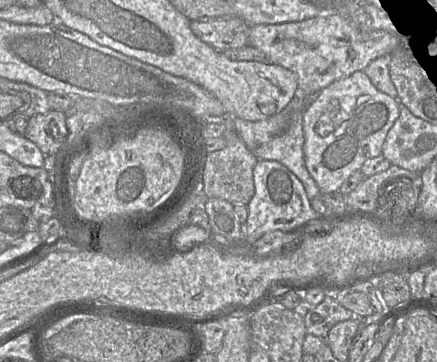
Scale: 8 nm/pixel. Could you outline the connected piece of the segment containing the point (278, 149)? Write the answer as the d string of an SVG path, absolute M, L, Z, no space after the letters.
M318 93L305 98L306 106L294 115L285 132L273 137L255 150L251 150L258 160L274 160L287 167L302 182L310 200L321 198L321 192L304 161L303 115L308 107L308 100L313 102L317 95Z

